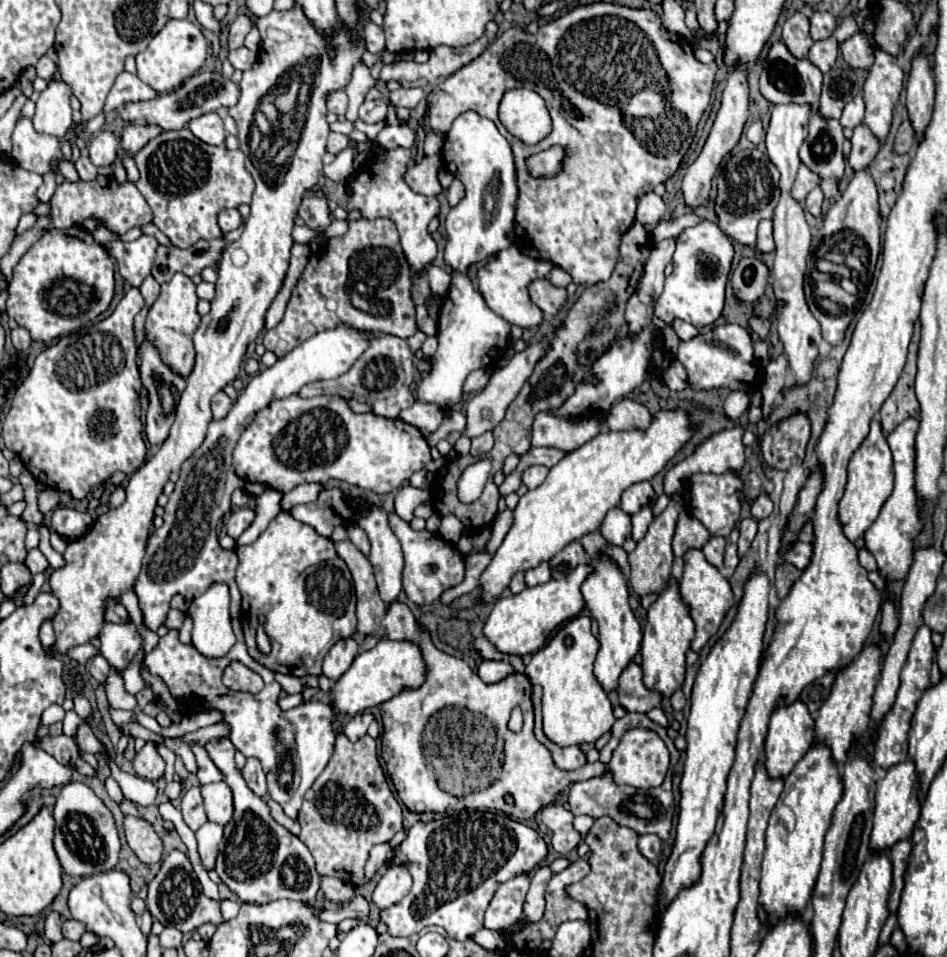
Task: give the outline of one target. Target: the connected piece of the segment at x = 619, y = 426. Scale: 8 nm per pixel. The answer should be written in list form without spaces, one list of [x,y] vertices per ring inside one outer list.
[[[618,400],[608,412],[610,430],[646,430],[652,422],[648,408],[634,400]]]

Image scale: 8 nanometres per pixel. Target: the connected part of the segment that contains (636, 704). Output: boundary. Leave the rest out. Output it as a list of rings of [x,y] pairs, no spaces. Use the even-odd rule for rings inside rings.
[[[630,662],[618,680],[620,704],[628,712],[648,712],[662,704],[662,696],[654,690],[646,690],[642,682],[642,668],[636,662]]]

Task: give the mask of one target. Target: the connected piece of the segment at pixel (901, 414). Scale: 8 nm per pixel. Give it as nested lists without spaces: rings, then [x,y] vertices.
[[[916,322],[912,342],[908,346],[908,360],[906,366],[886,402],[880,408],[882,418],[882,432],[890,434],[902,420],[920,414],[920,404],[914,396],[914,376],[916,376],[916,352],[920,342],[920,324]]]

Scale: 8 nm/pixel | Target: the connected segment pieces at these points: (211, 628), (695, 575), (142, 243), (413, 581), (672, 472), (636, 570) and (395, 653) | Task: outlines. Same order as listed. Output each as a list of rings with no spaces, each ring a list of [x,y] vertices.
[[[212,584],[186,610],[192,618],[192,644],[206,658],[224,656],[236,642],[230,624],[230,594],[226,584]]]
[[[690,548],[684,554],[684,574],[680,578],[680,598],[682,602],[690,608],[690,618],[696,624],[696,638],[692,640],[692,650],[700,652],[702,646],[718,632],[726,612],[730,610],[730,606],[734,604],[734,594],[732,588],[728,584],[728,580],[718,572],[718,568],[714,568],[706,556],[702,554],[702,550],[698,548]]]
[[[138,238],[133,242],[114,241],[106,246],[108,254],[116,260],[120,274],[126,282],[140,288],[154,264],[158,242],[156,238]]]
[[[390,514],[390,528],[398,536],[404,552],[404,592],[414,604],[432,604],[442,594],[442,588],[450,588],[450,584],[458,584],[464,576],[464,558],[458,552],[454,544],[444,542],[438,534],[432,534],[428,530],[416,532],[410,528],[408,522],[404,522],[398,514]]]
[[[722,430],[712,434],[692,456],[678,462],[664,474],[664,494],[672,496],[678,488],[684,486],[690,474],[696,472],[710,472],[722,474],[728,470],[742,470],[744,466],[744,444],[742,444],[744,430]]]
[[[670,500],[666,510],[658,518],[652,520],[646,536],[638,542],[634,552],[628,554],[628,562],[630,562],[630,568],[632,568],[630,586],[640,598],[646,596],[646,594],[652,594],[652,592],[662,592],[668,586],[670,566],[672,566],[672,558],[674,558],[670,544],[672,544],[672,536],[674,536],[674,528],[676,528],[676,520],[678,520],[680,510],[682,510],[682,506],[674,500]]]
[[[380,640],[374,648],[360,652],[354,658],[352,666],[334,682],[334,686],[330,688],[330,700],[338,712],[354,716],[356,712],[364,712],[390,700],[390,696],[396,696],[406,686],[418,688],[418,684],[422,684],[422,676],[424,664],[420,648],[416,644]]]

